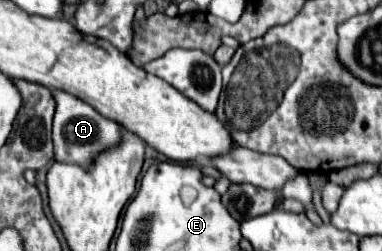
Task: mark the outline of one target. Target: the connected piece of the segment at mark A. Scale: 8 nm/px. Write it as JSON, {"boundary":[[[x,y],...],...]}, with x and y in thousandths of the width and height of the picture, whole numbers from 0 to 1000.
{"boundary":[[[134,359],[144,398],[149,398],[149,438],[139,470],[139,582],[144,582],[144,645],[175,645],[175,653],[202,653],[212,669],[233,669],[243,637],[285,598],[301,590],[317,558],[317,502],[291,486],[285,470],[270,470],[249,430],[223,414],[217,398],[160,367],[160,359]]]}

